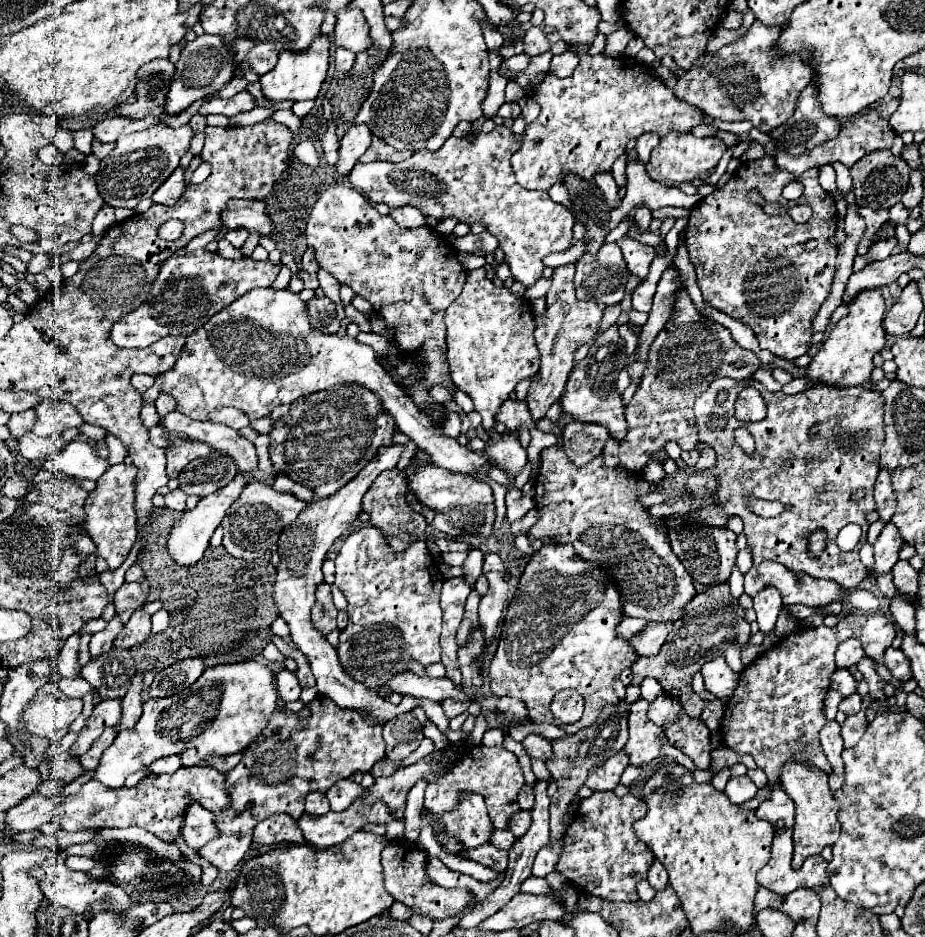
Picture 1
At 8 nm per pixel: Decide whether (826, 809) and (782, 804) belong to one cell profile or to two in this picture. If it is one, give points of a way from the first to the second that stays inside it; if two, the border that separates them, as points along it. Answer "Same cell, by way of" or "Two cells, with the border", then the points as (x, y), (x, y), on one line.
Two cells, with the border (779, 783), (782, 786), (782, 789), (784, 789), (784, 791), (788, 794), (788, 797), (790, 797), (790, 799), (794, 801), (795, 823), (793, 828)

